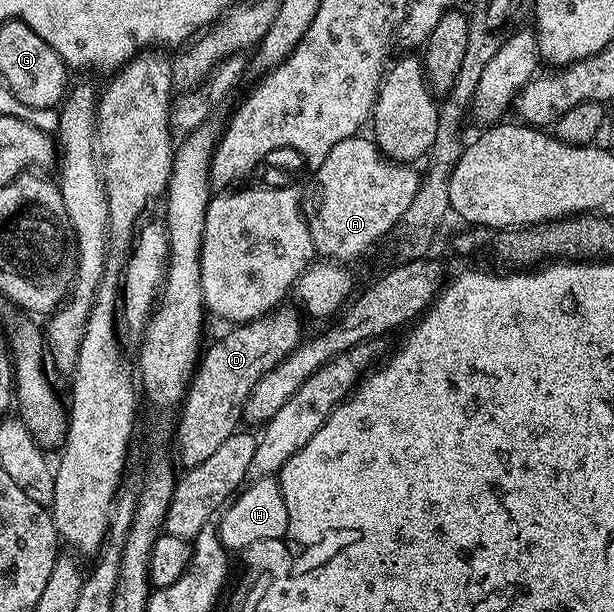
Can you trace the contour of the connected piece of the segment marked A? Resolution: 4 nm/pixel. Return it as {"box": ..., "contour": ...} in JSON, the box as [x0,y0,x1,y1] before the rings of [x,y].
{"box":[308,135,420,263],"contour":[[[359,135],[344,139],[344,143],[336,143],[332,151],[324,159],[324,163],[316,166],[318,178],[314,181],[314,202],[308,209],[310,234],[314,244],[314,252],[319,258],[329,259],[337,263],[354,261],[361,253],[366,253],[385,233],[391,234],[404,211],[412,207],[412,201],[419,189],[420,173],[410,163],[399,163],[390,160],[386,154],[378,150],[378,144],[369,136]]]}

